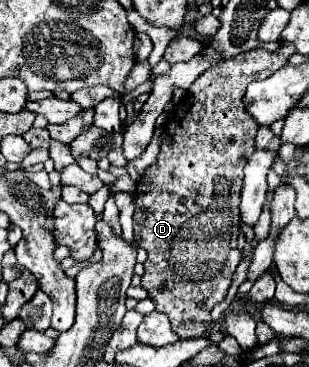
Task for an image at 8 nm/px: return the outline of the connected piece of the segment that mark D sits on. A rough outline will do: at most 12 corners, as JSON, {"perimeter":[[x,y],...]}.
{"perimeter":[[293,54],[203,72],[137,182],[141,286],[205,336],[241,262],[259,124],[245,88]]}

